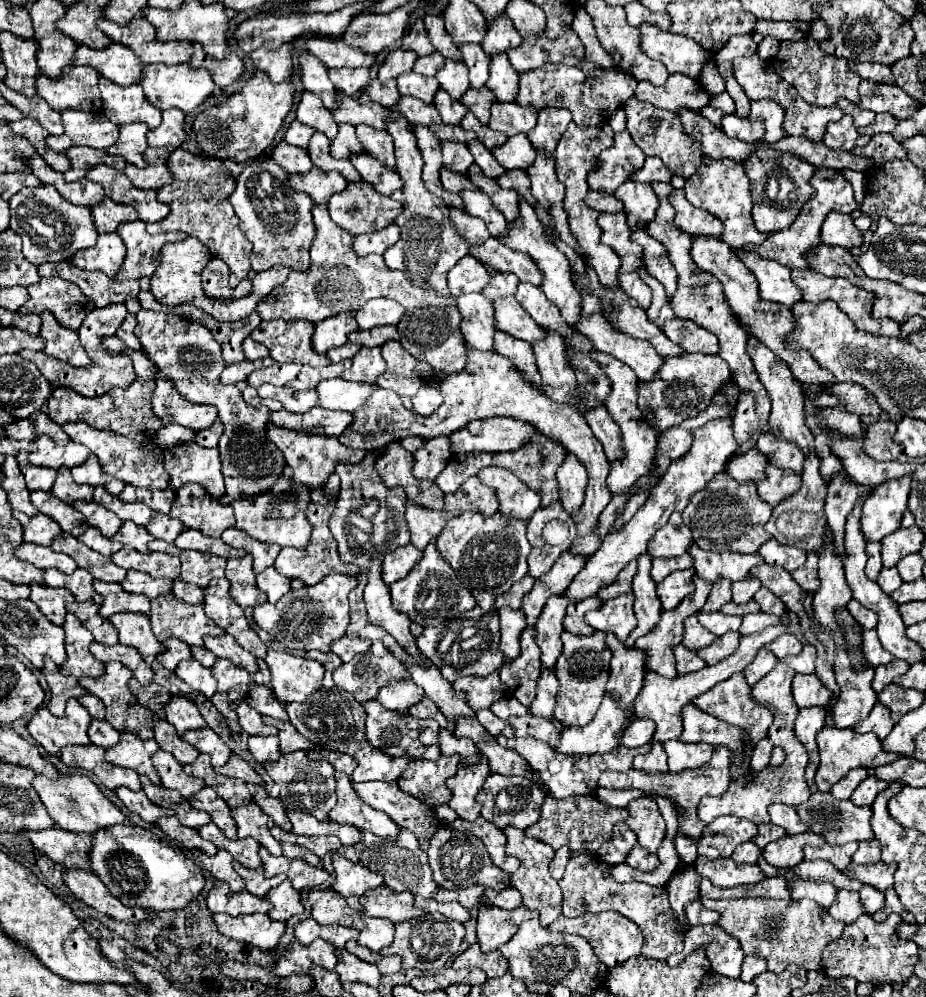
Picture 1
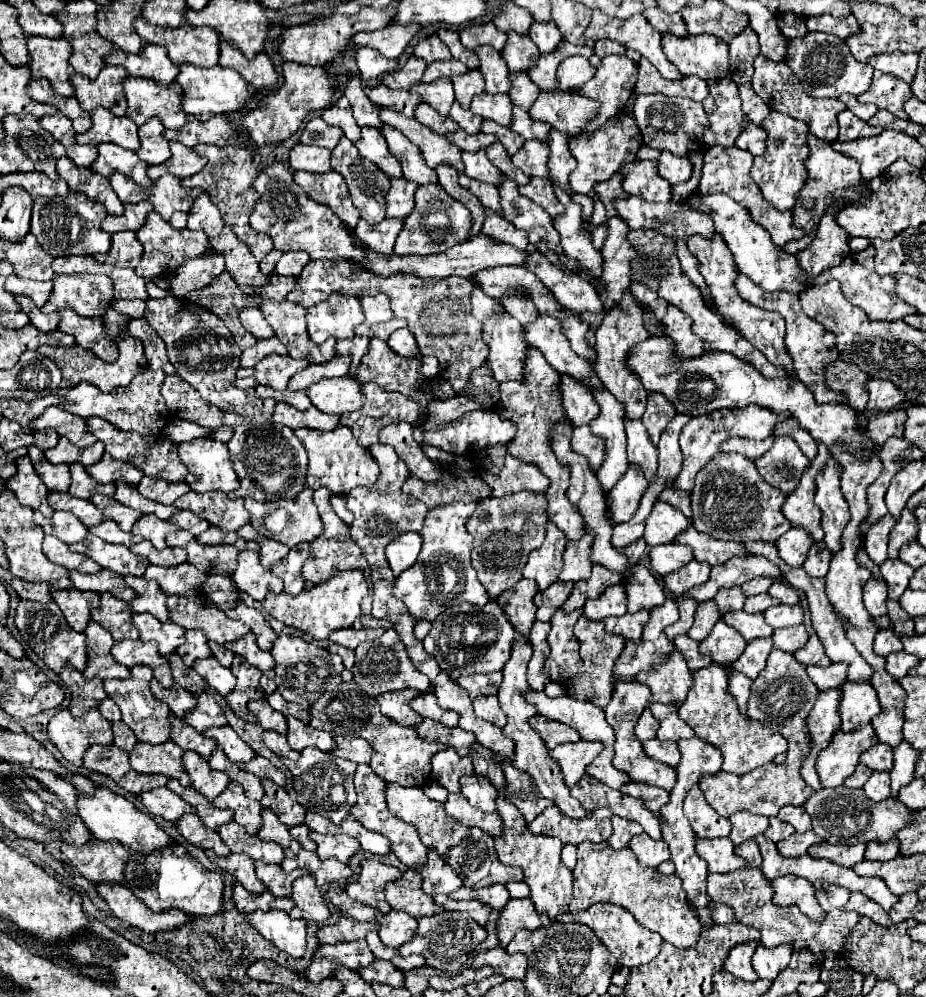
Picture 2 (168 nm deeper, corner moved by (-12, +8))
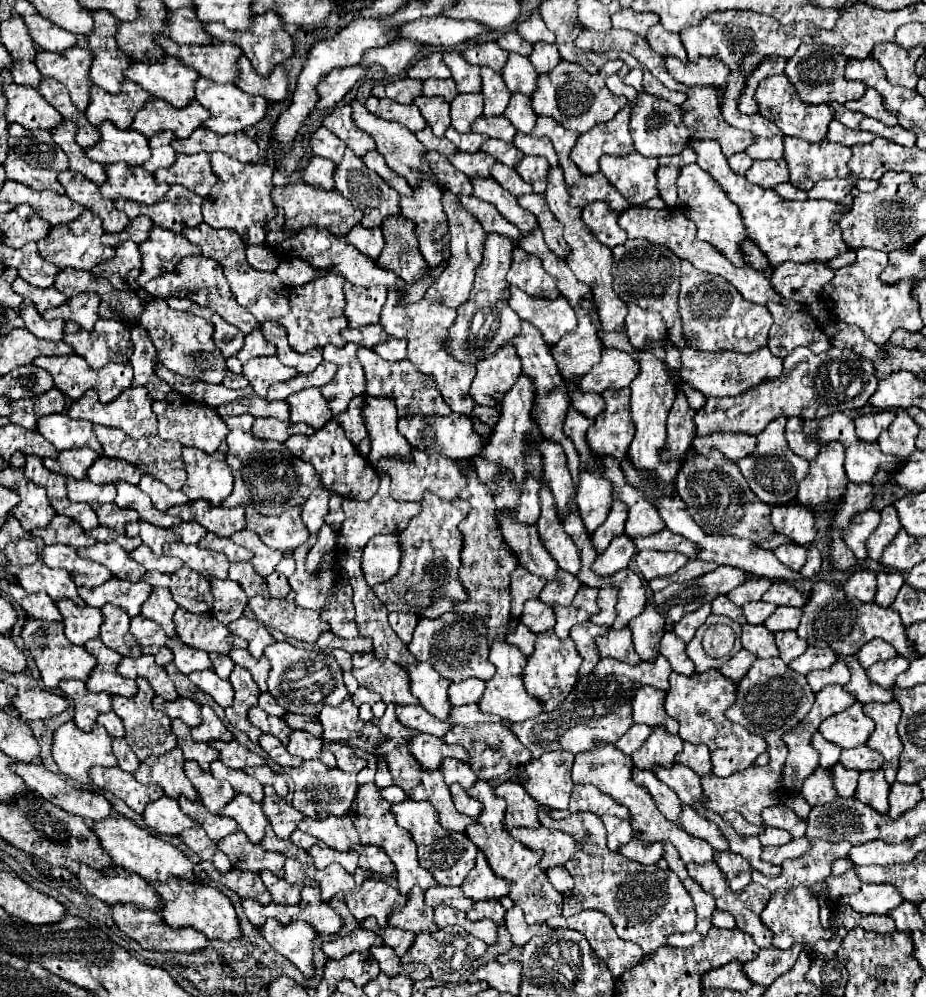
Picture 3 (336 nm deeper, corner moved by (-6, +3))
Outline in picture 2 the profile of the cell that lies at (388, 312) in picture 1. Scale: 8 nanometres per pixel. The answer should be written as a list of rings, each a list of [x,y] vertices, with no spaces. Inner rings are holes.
[[[384,294],[364,296],[364,298],[360,298],[360,302],[362,302],[362,310],[366,314],[366,324],[380,324],[380,322],[388,322],[394,318],[390,300]]]

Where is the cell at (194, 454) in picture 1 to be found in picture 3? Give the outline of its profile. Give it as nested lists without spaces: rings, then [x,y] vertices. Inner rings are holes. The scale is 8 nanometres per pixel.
[[[184,447],[182,453],[188,479],[182,487],[182,491],[188,495],[188,499],[206,499],[210,505],[218,507],[222,499],[226,499],[232,493],[232,471],[226,465],[226,455],[212,453],[206,455],[200,449]]]

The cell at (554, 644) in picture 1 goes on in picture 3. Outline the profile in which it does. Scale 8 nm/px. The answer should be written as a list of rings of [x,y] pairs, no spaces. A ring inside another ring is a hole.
[[[546,631],[540,633],[534,643],[534,653],[526,661],[526,667],[522,671],[522,681],[526,691],[544,703],[544,711],[554,711],[574,689],[578,681],[580,665],[582,665],[582,657],[578,655],[574,641],[570,637],[562,641],[556,637],[554,631]]]

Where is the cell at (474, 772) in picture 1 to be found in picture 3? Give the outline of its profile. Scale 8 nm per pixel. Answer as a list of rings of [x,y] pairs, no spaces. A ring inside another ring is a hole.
[[[450,785],[450,795],[458,813],[476,819],[478,813],[482,811],[482,805],[478,805],[478,801],[474,801],[472,797],[468,797],[468,793],[460,785]]]

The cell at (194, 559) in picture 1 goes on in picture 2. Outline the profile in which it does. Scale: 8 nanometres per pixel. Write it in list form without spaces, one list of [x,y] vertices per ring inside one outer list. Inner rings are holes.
[[[190,540],[186,546],[188,562],[194,564],[204,574],[222,574],[232,576],[236,570],[236,556],[238,550],[230,544],[218,544],[218,546],[204,546],[196,540]]]

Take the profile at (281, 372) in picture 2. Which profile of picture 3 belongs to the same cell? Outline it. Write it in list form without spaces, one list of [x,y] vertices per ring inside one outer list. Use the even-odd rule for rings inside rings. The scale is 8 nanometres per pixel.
[[[254,357],[242,365],[242,373],[250,381],[258,397],[266,397],[266,391],[276,381],[288,381],[298,375],[296,369],[290,369],[278,361],[278,357]]]

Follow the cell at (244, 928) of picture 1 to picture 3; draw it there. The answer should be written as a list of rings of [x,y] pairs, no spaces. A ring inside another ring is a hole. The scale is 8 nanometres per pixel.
[[[266,921],[266,925],[260,927],[260,933],[278,953],[292,961],[304,977],[314,977],[312,941],[318,933],[312,929],[312,925],[308,925],[306,921],[294,921],[290,925]]]

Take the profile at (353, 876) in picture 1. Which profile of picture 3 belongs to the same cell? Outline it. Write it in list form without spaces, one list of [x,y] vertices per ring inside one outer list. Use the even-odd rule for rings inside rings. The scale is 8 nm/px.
[[[366,879],[362,883],[360,889],[352,891],[346,895],[346,905],[350,909],[350,913],[358,919],[358,921],[364,921],[368,917],[374,917],[378,921],[378,925],[382,927],[388,927],[388,917],[394,913],[394,911],[400,911],[404,905],[406,905],[406,897],[400,897],[400,893],[396,889],[392,889],[386,881],[382,879]]]

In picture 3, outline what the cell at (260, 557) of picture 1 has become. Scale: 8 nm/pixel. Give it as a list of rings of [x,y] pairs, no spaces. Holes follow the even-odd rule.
[[[258,545],[256,551],[254,551],[254,557],[252,557],[252,565],[254,565],[254,571],[262,577],[270,575],[274,571],[274,567],[278,565],[278,561],[282,559],[282,551],[276,551],[276,549],[270,549],[266,545]]]

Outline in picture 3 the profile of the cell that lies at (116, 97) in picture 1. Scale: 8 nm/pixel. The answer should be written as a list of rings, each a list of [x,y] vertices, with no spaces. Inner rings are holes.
[[[152,97],[146,107],[136,113],[132,129],[146,137],[152,137],[160,131],[172,131],[178,139],[186,139],[206,119],[210,119],[210,113],[198,101],[186,105],[186,109],[174,109],[172,105],[166,105],[166,101]]]

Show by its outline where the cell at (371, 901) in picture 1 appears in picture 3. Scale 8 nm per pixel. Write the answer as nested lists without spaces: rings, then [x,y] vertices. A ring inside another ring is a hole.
[[[414,889],[414,897],[408,899],[402,911],[390,915],[388,925],[404,931],[414,931],[414,933],[422,933],[422,931],[432,933],[438,929],[434,923],[434,909],[430,909],[424,903],[424,893],[418,893],[418,889]]]

